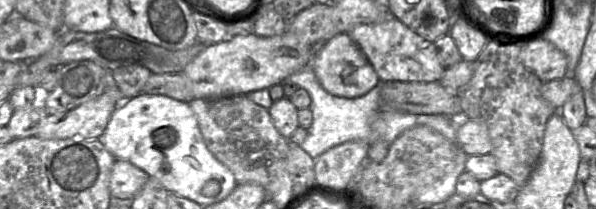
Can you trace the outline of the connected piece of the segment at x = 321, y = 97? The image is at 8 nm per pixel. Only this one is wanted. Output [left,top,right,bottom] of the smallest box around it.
[281,66,381,160]

